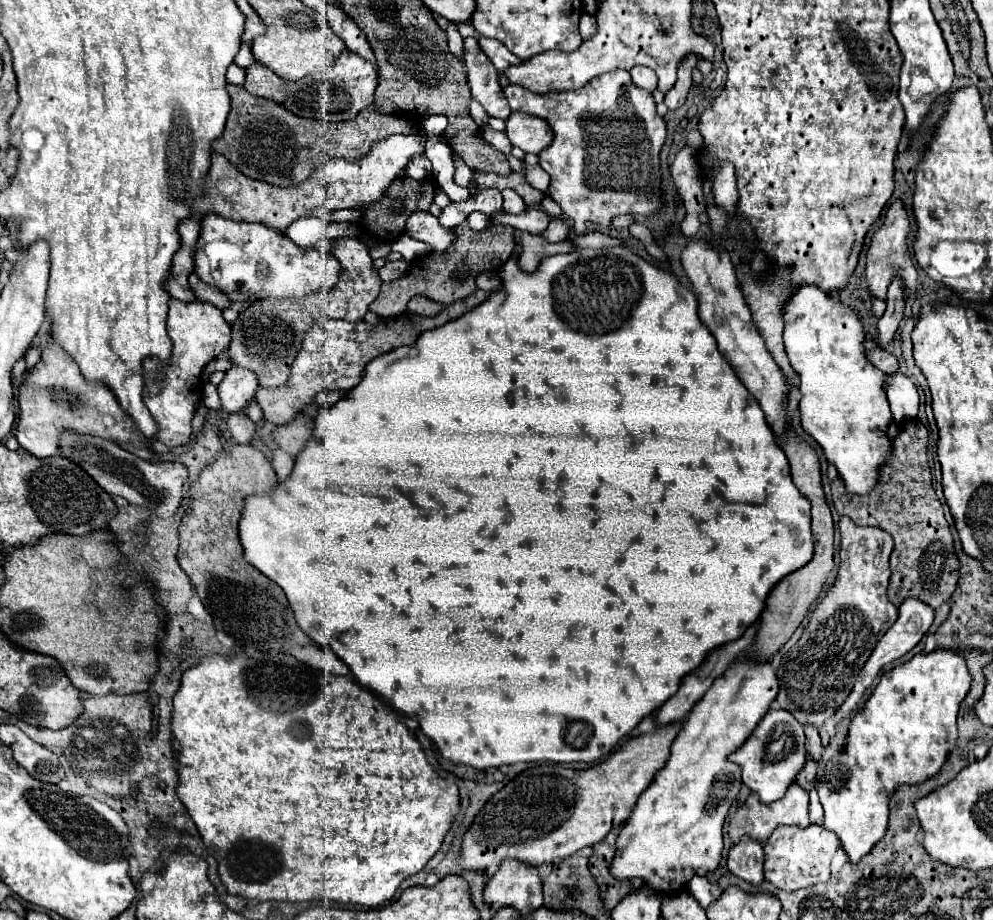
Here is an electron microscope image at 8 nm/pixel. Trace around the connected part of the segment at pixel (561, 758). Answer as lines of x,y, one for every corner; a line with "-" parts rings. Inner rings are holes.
608,248
548,256
532,274
522,272
512,258
510,264
504,264
500,278
504,282
504,290
492,294
486,302
462,318
428,330
414,346
404,346
374,358
366,368
366,378
362,378
362,382
352,388
348,396
338,400
324,414
318,414
314,436
310,436
304,450
298,454
292,476
264,496
246,498
246,506
240,518
240,542
244,548
244,560
286,592
298,626
318,644
326,646
340,660
344,660
362,686
388,700
396,711
414,718
420,724
420,730
436,742
440,754
446,760
454,764
470,764
478,770
516,762
596,762
600,756
610,752
628,732
632,732
644,716
654,714
670,696
678,692
680,680
702,664
706,650
714,650
714,646
722,646
722,642
732,642
738,638
738,634
742,634
742,630
746,630
746,626
750,626
750,622
756,622
766,608
770,590
784,576
810,562
814,556
814,540
810,532
810,500
794,486
788,458
776,442
774,432
762,414
762,408
746,390
746,386
738,382
734,370
718,352
714,336
698,318
696,296
688,288
682,288
672,274
658,270
626,248
-
426,654
442,654
442,662
426,662

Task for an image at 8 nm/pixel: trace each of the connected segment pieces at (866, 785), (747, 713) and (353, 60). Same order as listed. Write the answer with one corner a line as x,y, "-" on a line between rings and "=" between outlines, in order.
950,650
916,654
910,662
886,672
862,712
854,714
844,752
826,764
816,784
826,816
824,828
840,838
852,864
858,864
886,834
888,802
896,786
920,784
946,764
956,744
956,716
970,680
960,654
=
736,660
714,680
712,688
684,720
666,766
642,792
616,838
618,850
610,864
610,874
616,880
640,878
658,894
674,894
684,890
692,876
706,876
720,866
724,818
742,786
742,770
728,760
728,754
746,742
776,694
778,678
766,662
=
344,50
340,58
336,60
334,68
318,78
306,76
296,82
282,80
276,76
268,66
262,66
260,62
246,68
246,84
244,88
258,96
258,98
270,98
278,104
282,104
286,110
290,110
296,116
304,118
318,118
328,122
340,122
340,120
352,120
360,110
368,108
374,102
374,90
378,86
378,70
376,64
360,58
358,54
352,54

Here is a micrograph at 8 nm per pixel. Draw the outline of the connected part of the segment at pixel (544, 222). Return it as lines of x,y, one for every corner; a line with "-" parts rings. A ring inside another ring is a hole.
528,208
524,214
517,215
498,212
492,218
496,223
510,225
515,229
532,232
532,234
542,234
550,222
550,216
540,208
538,210

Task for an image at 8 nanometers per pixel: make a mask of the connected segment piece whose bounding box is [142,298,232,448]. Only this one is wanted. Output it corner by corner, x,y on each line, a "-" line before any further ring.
170,298
168,336
174,344
168,364
162,364
158,358
144,358
142,366
144,366
144,380
146,380
144,404
148,406
158,426
158,434
154,436
154,440
160,440
168,448
172,448
172,446
182,446
190,440
190,434
192,434
190,422
202,400
200,386
198,386
200,372
210,360
214,360
224,352
232,336
230,336
230,324
224,320
222,312
216,306
200,300
178,302
176,298

